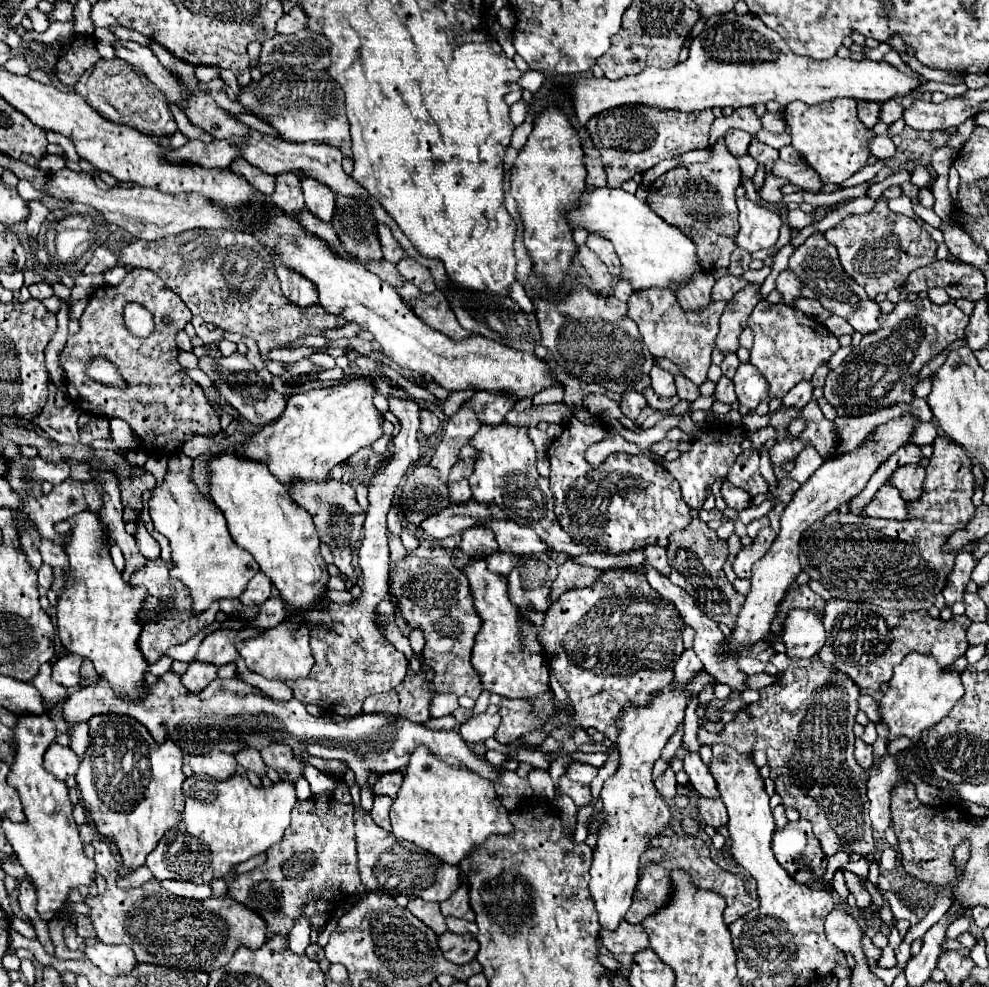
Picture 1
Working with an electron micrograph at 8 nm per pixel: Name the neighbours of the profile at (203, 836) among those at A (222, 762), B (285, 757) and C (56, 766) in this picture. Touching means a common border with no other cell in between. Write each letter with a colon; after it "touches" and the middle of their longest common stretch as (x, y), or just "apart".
A: touches (213, 778)
B: touches (286, 781)
C: apart

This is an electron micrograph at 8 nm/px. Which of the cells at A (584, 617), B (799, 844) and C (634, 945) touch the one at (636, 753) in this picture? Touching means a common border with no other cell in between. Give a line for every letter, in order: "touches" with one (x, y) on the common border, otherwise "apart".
A: touches (635, 703)
B: apart
C: touches (617, 926)

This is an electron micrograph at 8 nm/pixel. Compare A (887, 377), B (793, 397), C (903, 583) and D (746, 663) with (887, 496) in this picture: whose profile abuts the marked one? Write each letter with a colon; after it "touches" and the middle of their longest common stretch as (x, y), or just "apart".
A: apart
B: apart
C: touches (889, 518)
D: apart

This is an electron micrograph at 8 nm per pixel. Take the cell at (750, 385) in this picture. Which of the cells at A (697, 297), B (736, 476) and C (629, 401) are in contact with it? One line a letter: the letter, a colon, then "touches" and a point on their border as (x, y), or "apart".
A: apart
B: apart
C: apart

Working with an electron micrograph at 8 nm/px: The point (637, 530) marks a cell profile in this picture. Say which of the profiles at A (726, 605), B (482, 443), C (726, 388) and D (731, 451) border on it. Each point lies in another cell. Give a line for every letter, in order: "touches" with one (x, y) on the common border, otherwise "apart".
A: touches (678, 529)
B: touches (554, 503)
C: apart
D: touches (678, 486)

